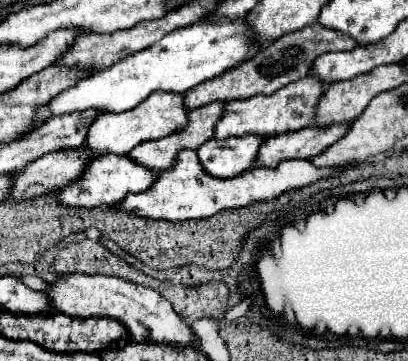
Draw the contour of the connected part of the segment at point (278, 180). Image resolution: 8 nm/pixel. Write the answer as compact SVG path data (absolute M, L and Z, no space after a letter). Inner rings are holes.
M184 149L174 165L174 169L162 171L160 177L156 179L156 183L148 191L136 193L136 195L132 193L116 207L122 211L140 215L140 217L150 217L150 219L166 219L166 221L206 219L220 211L240 209L240 207L260 203L260 201L272 201L290 189L300 189L300 187L312 185L320 179L340 175L342 171L344 169L340 169L340 167L338 169L320 169L320 167L312 165L312 161L308 161L308 159L298 159L298 161L282 161L276 169L252 167L238 177L218 179L204 171L204 167L200 165L194 151Z

